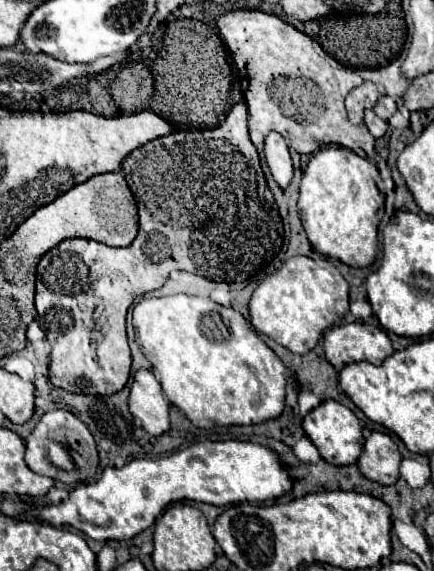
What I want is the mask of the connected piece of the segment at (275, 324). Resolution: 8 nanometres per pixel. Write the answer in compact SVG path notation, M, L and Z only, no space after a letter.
M291 257L281 269L259 283L249 301L253 329L299 355L309 353L323 333L341 323L347 313L349 285L329 259Z

